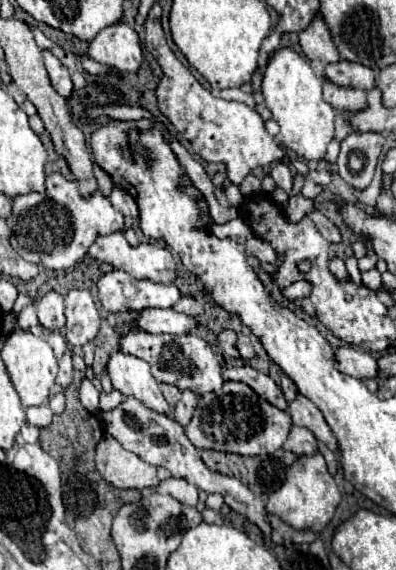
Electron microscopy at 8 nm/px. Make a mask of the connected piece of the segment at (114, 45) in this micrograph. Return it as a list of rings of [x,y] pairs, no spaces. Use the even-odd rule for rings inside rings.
[[[117,22],[103,28],[89,42],[87,56],[101,64],[109,64],[127,72],[137,72],[143,62],[137,32],[125,22]]]

